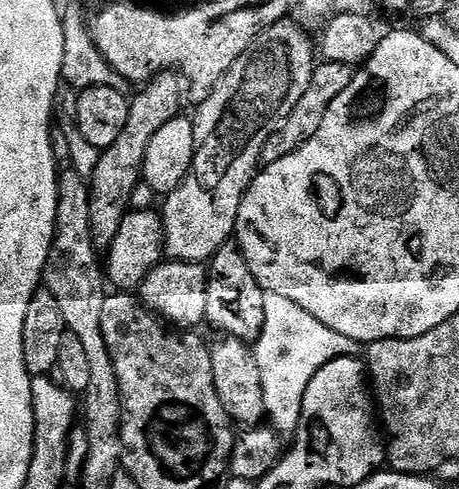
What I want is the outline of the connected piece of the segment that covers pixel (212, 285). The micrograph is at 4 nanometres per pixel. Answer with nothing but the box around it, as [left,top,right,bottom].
[204,244,262,342]

